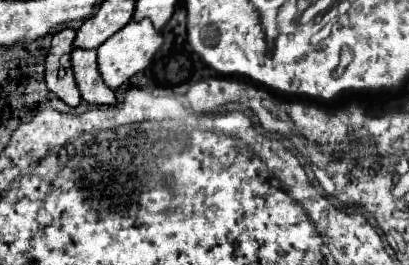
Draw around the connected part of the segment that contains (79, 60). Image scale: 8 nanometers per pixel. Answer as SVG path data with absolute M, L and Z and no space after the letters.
M72 50L72 68L82 94L82 100L90 104L116 104L116 94L106 82L96 64L96 50Z

